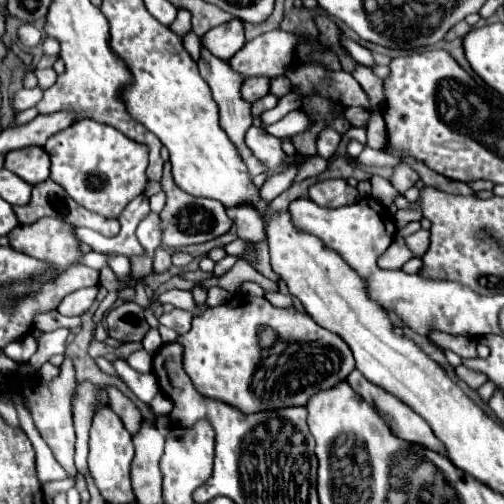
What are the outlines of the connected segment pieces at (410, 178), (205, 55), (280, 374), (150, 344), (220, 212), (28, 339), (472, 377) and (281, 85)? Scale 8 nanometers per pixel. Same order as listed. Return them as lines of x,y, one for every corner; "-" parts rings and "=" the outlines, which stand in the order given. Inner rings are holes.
400,162
391,177
392,185
401,193
404,194
409,188
413,187
420,180
420,176
406,164
=
206,48
200,50
198,68
200,68
202,78
204,78
204,80
208,82
208,86
212,88
214,100
216,100
216,104
218,104
218,108
220,108
220,126
222,126
222,130
228,134
228,138
234,142
234,146
238,148
242,160
244,160
246,166
250,168
250,174
256,176
256,174
260,174
260,172
266,172
266,166
264,166
264,164
250,152
250,148
244,144
244,135
248,128
253,124
253,117
251,114
252,104
246,102
246,100
242,100
242,96
240,96
240,88
242,88
244,76
238,74
238,72
234,72
226,60
220,60
220,58
212,56
=
236,294
228,302
208,308
192,320
192,328
180,334
176,342
184,348
182,364
194,388
202,396
230,404
244,414
304,406
312,394
340,384
354,370
352,350
338,334
324,330
306,312
298,312
294,306
272,306
264,296
=
150,328
142,340
142,345
148,353
154,356
163,345
158,329
=
164,164
164,176
162,176
162,190
166,192
166,206
160,212
160,224
162,224
162,246
164,248
180,248
190,244
202,244
210,242
230,230
230,218
226,214
226,208
218,204
216,200
208,198
194,198
186,192
182,192
170,174
170,164
=
32,334
24,336
22,340
16,340
16,342
10,342
6,348
4,348
4,354
8,358
12,358
14,362
22,364
22,362
28,362
28,358
38,350
38,342
34,340
=
458,366
456,374
460,376
460,380
464,380
474,390
480,388
484,382
488,382
488,376
484,372
478,372
478,370
472,370
472,368
466,368
466,366
=
278,76
270,84
270,94
276,94
278,98
284,96
286,92
290,92
290,90
292,90
292,84
290,84
290,80
286,76

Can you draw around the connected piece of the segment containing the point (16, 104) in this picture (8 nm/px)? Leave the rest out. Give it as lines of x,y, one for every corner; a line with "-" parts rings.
39,86
33,89
23,88
14,94
12,98
12,108
16,112
22,112
26,108
32,108
38,104
38,100
43,97
43,92
40,90

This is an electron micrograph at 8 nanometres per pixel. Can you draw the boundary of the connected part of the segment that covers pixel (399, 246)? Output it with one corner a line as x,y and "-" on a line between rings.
396,238
392,242
392,246
378,258
378,266
384,270
398,270
402,268
410,258
414,258
414,254
406,248
404,238

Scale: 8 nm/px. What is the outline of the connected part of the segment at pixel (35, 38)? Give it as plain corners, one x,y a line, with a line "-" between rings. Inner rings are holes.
22,24
22,26
18,28
18,40
20,40
24,46
32,48
32,46
36,46
36,44
40,42
40,32
38,32
32,24

